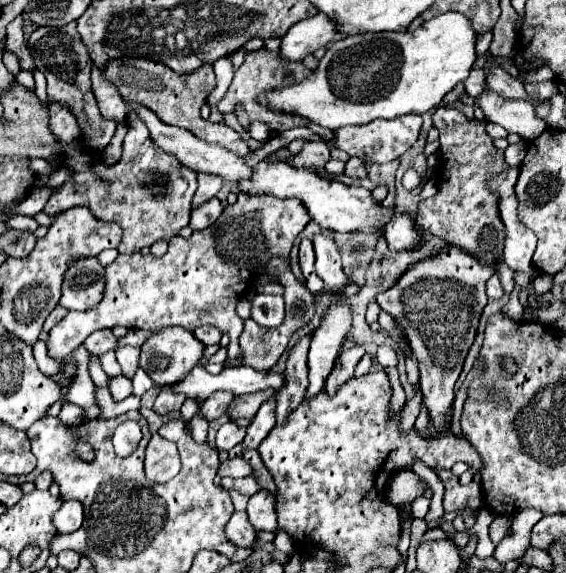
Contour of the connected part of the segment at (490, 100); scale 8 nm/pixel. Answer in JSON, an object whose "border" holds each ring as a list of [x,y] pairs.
{"border":[[[490,90],[478,96],[478,106],[482,108],[486,120],[504,126],[508,132],[524,136],[524,140],[534,140],[542,130],[548,128],[546,120],[536,114],[536,108],[526,100],[508,100]]]}

